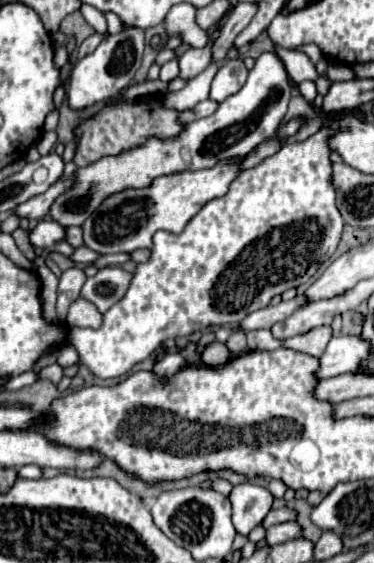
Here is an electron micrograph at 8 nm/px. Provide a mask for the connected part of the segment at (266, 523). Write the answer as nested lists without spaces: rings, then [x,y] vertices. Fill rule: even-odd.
[[[282,507],[282,509],[270,509],[270,513],[264,517],[264,521],[262,521],[262,527],[264,529],[268,529],[268,527],[272,527],[272,525],[276,525],[276,523],[284,523],[284,521],[294,521],[296,519],[296,513],[292,511],[292,509],[288,509],[288,507]]]

